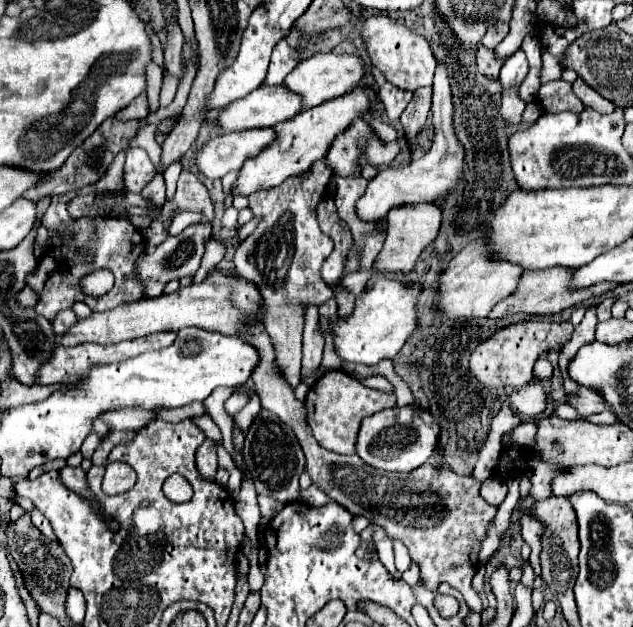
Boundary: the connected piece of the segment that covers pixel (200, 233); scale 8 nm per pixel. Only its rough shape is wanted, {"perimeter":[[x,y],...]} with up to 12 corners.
{"perimeter":[[210,222],[146,250],[136,270],[148,298],[174,278],[196,274]]}

